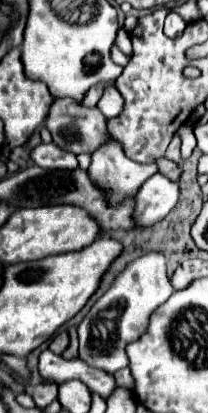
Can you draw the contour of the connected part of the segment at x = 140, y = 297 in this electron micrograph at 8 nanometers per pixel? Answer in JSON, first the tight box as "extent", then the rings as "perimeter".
{"extent":[78,252,174,374],"perimeter":[[[148,252],[130,262],[118,274],[110,290],[90,308],[90,312],[80,322],[78,326],[80,360],[84,360],[90,366],[102,368],[110,374],[128,366],[128,358],[124,352],[126,342],[138,338],[146,330],[148,316],[156,310],[156,306],[164,304],[172,292],[174,288],[170,286],[164,254]]]}

